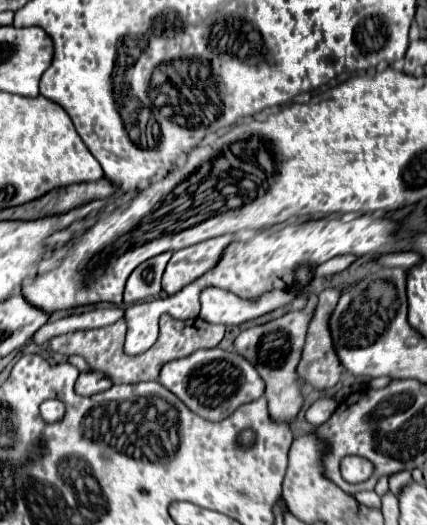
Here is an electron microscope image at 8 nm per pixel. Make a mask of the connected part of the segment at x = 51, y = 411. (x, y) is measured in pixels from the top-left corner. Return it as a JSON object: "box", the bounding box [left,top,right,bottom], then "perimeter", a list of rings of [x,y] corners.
{"box":[40,399,64,421],"perimeter":[[[50,399],[50,401],[44,401],[40,405],[40,415],[44,421],[58,421],[62,415],[64,415],[64,405],[58,401],[58,399]]]}

